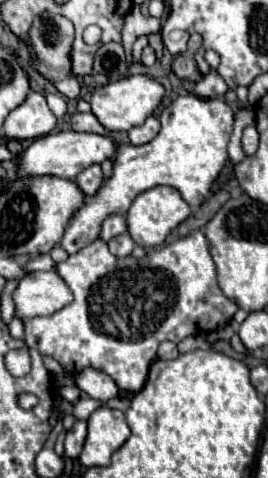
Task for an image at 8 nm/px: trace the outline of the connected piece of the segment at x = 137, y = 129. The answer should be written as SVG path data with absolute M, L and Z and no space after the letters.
M148 116L144 124L130 128L128 138L130 138L130 144L140 146L140 144L148 144L150 140L154 140L158 132L160 132L160 122L158 122L158 118Z

